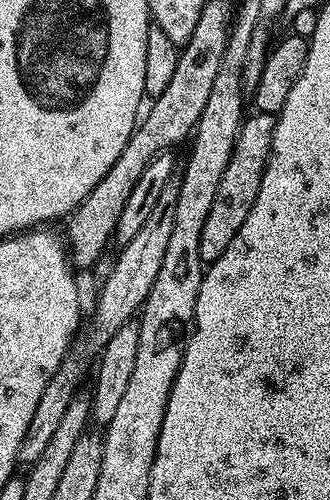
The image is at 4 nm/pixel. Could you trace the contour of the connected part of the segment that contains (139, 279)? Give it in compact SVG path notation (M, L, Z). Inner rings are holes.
M173 178L160 193L160 202L156 202L152 215L145 220L144 226L140 226L140 234L135 234L132 242L121 245L117 249L118 257L115 258L114 266L102 286L102 293L99 294L98 301L94 304L94 317L90 320L90 328L83 327L75 335L70 351L60 362L56 374L52 374L48 386L44 386L44 394L40 394L40 403L36 405L36 410L32 413L32 422L28 422L24 442L20 442L19 465L32 465L36 462L36 458L40 458L40 454L44 454L49 440L60 426L65 411L68 410L68 402L72 402L79 395L78 387L81 386L82 378L89 366L91 369L91 361L101 353L108 338L112 338L112 334L116 334L120 326L131 323L141 313L142 304L148 298L148 290L152 290L152 286L156 283L156 274L160 274L160 266L164 262L164 254L176 219L177 197L178 180Z

